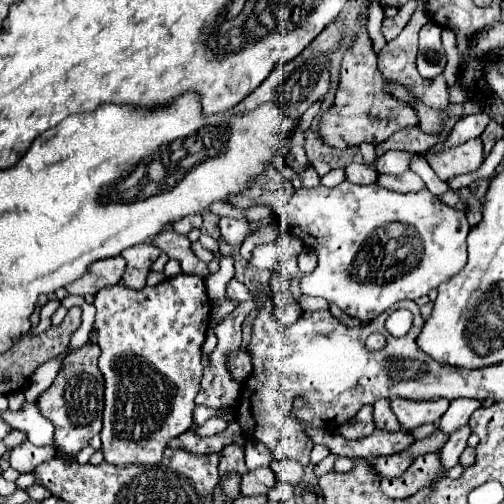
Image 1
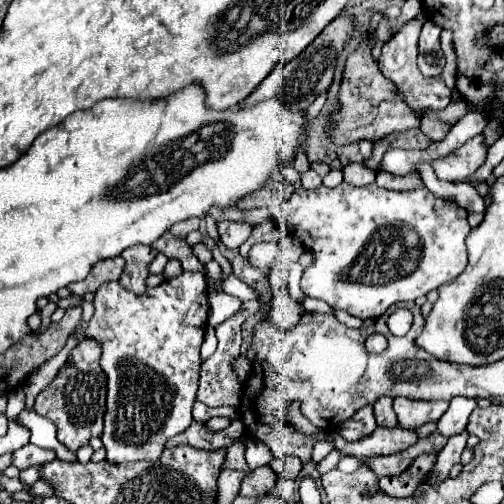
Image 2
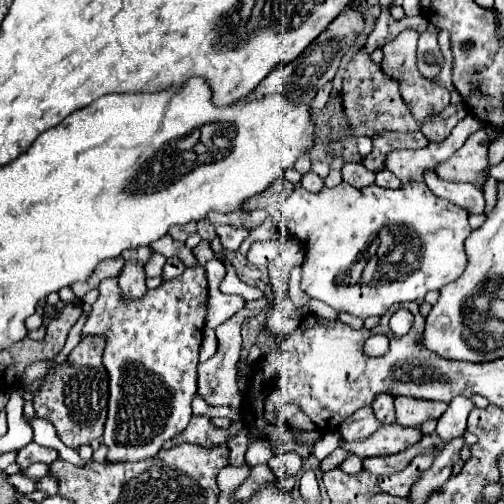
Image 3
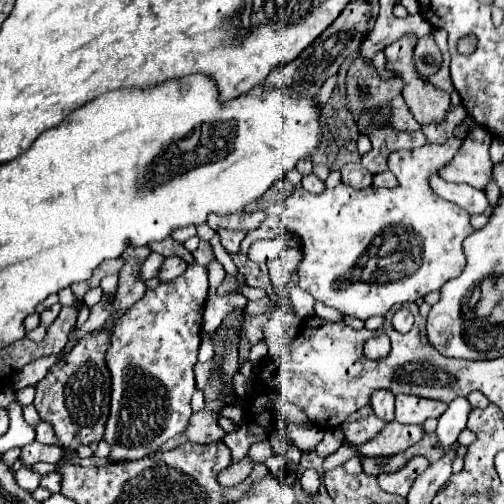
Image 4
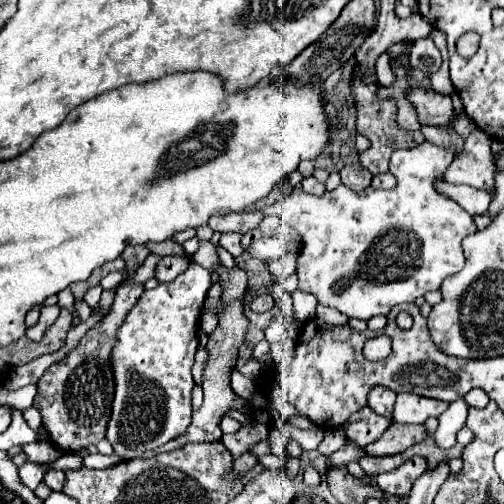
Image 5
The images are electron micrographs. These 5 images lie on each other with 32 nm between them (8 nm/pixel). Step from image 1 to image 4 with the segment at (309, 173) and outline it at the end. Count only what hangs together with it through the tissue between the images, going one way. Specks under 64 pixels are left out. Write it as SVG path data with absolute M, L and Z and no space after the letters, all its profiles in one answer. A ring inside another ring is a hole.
M308 174L302 178L302 188L312 194L320 194L324 190L324 182L316 174Z

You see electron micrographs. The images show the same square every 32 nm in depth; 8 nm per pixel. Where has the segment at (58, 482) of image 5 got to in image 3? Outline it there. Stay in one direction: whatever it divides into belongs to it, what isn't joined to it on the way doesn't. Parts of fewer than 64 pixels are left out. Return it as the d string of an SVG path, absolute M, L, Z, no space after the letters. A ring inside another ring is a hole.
M44 476L36 482L36 490L42 490L46 492L48 496L54 496L58 492L58 482L52 478L52 476Z

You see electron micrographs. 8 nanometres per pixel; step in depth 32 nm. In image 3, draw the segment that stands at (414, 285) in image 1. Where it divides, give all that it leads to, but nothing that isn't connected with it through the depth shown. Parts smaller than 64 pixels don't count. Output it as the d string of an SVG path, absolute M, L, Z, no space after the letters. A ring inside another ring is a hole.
M472 112L460 120L444 142L428 144L420 150L392 150L386 158L386 170L404 182L400 190L384 188L354 188L342 182L336 188L322 188L320 192L294 190L284 202L284 218L290 234L300 238L306 246L306 264L302 266L302 290L316 300L326 302L334 310L348 312L366 320L368 316L382 316L392 304L414 302L424 298L430 290L440 290L444 284L456 280L466 268L464 240L472 232L468 224L468 212L444 198L436 198L424 184L426 168L436 168L438 162L450 158L474 132L482 130L484 124L472 116Z

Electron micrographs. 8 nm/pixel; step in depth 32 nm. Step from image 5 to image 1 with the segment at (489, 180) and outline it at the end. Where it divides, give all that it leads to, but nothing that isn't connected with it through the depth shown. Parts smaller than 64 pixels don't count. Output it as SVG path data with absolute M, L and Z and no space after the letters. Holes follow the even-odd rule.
M474 138L456 148L448 148L444 152L426 152L426 160L440 180L454 178L458 174L468 174L480 168L484 160L482 140Z

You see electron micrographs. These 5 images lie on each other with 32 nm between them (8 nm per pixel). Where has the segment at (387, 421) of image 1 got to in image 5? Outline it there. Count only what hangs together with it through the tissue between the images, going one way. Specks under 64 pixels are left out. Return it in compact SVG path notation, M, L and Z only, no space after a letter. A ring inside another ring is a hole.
M376 386L376 388L368 394L368 404L370 404L370 408L372 408L376 414L386 416L386 418L392 418L394 400L396 400L396 394L390 392L390 388L382 388L382 386Z

